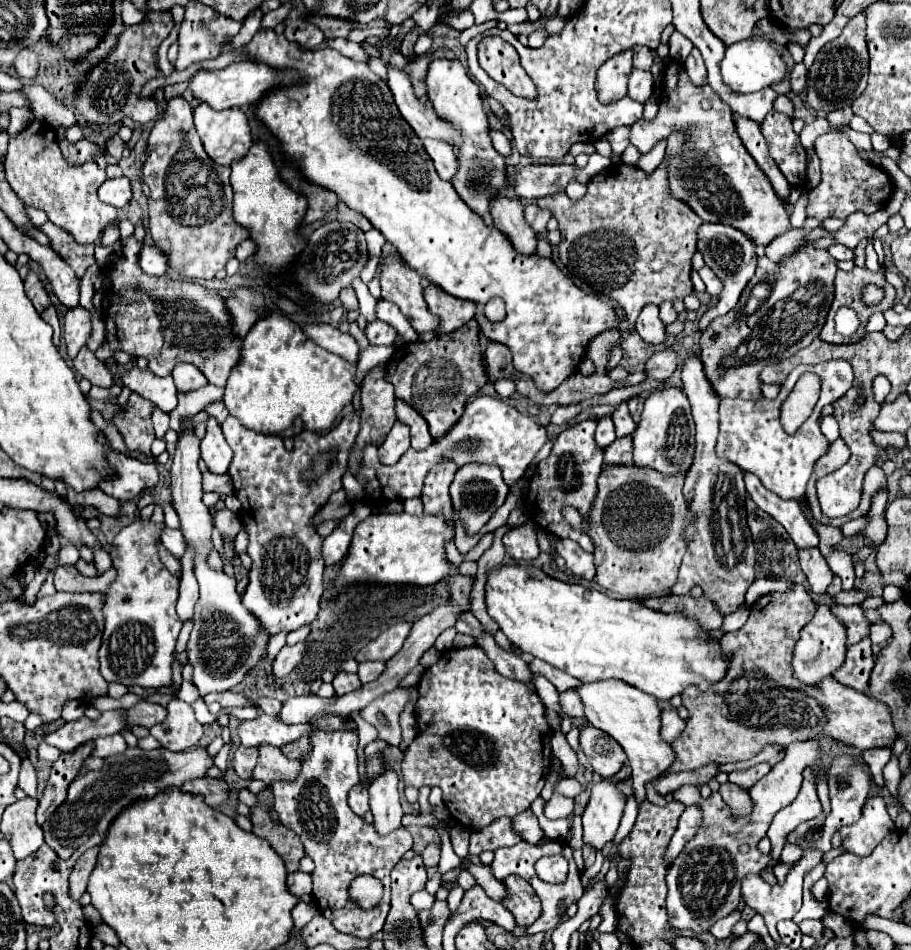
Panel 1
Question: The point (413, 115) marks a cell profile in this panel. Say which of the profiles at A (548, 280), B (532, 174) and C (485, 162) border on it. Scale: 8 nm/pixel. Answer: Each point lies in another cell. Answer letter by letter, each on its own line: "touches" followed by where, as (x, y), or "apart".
A: touches (400, 113)
B: apart
C: touches (453, 123)

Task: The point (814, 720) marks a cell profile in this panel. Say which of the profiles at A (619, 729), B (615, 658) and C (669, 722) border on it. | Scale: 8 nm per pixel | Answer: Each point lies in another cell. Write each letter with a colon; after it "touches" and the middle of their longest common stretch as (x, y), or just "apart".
A: touches (675, 755)
B: touches (716, 681)
C: touches (681, 732)

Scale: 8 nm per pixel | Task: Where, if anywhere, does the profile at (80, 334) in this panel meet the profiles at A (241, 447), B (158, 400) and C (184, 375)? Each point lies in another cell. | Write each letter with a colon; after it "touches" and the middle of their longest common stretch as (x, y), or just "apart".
A: apart
B: apart
C: apart

